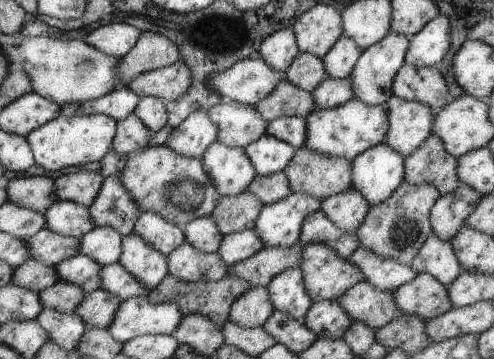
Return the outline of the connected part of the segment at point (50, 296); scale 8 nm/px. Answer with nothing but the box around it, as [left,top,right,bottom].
[41,280,86,313]

